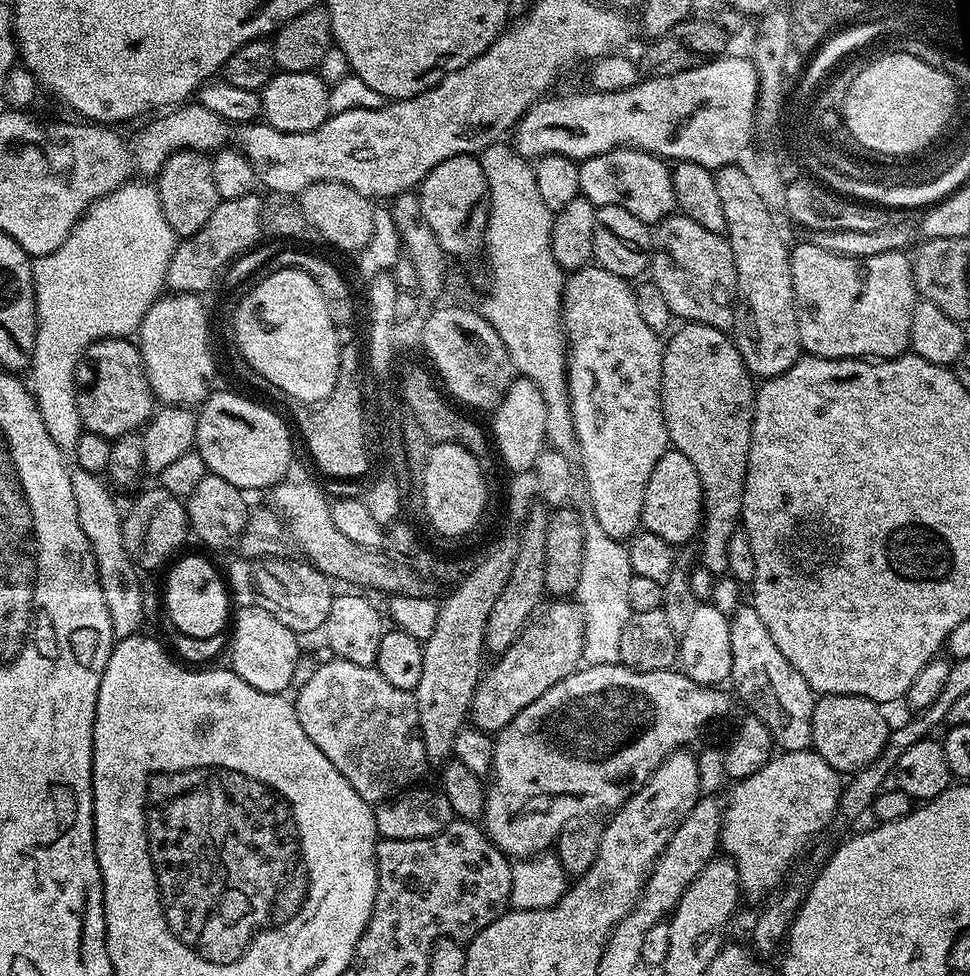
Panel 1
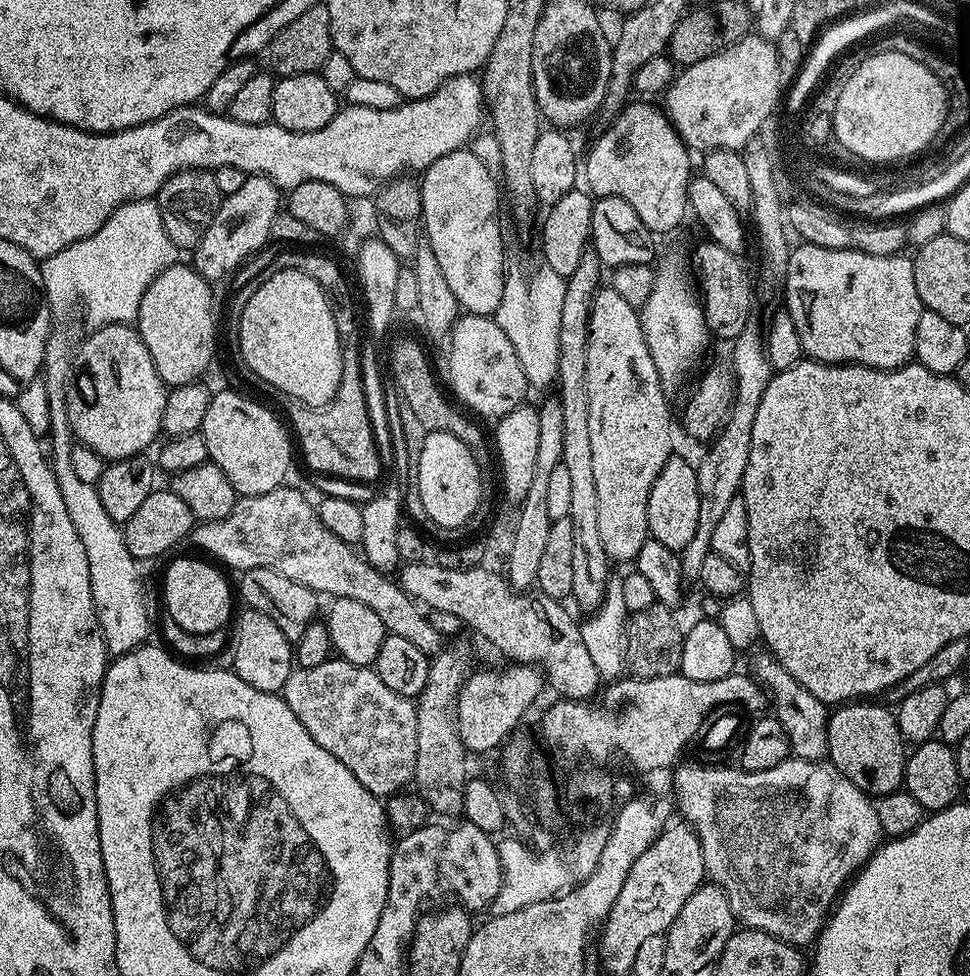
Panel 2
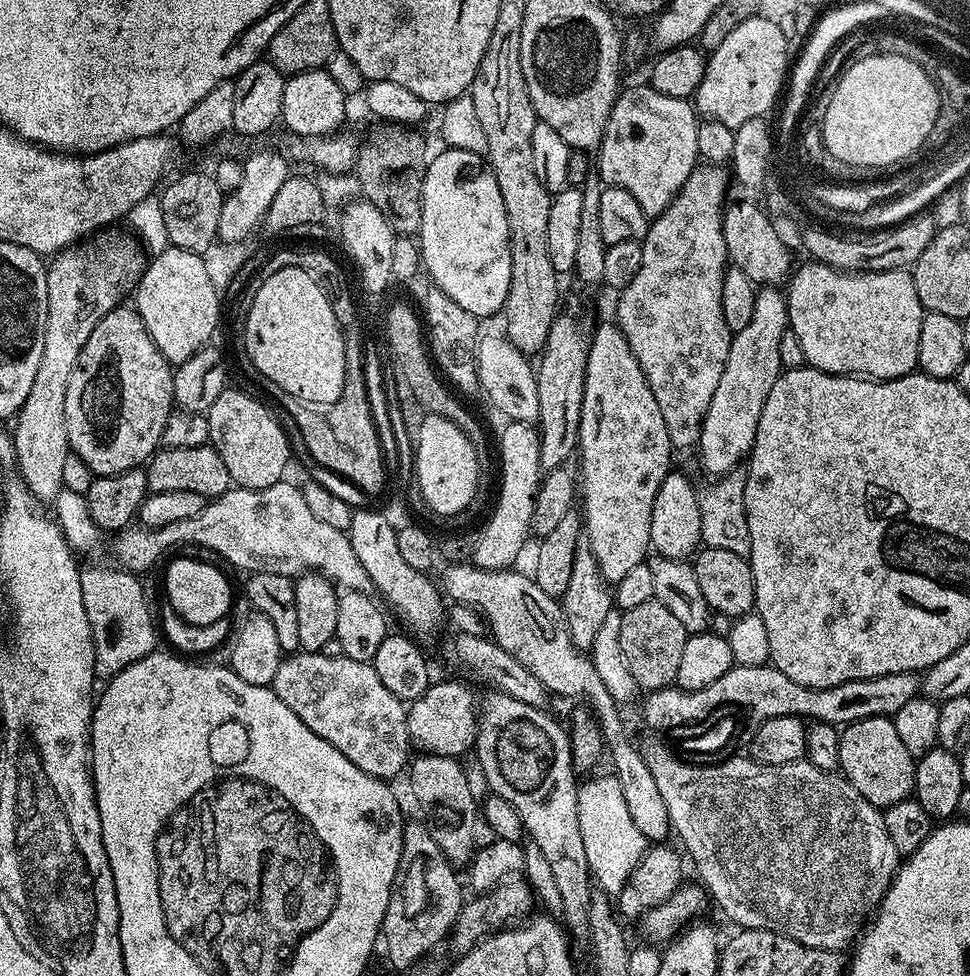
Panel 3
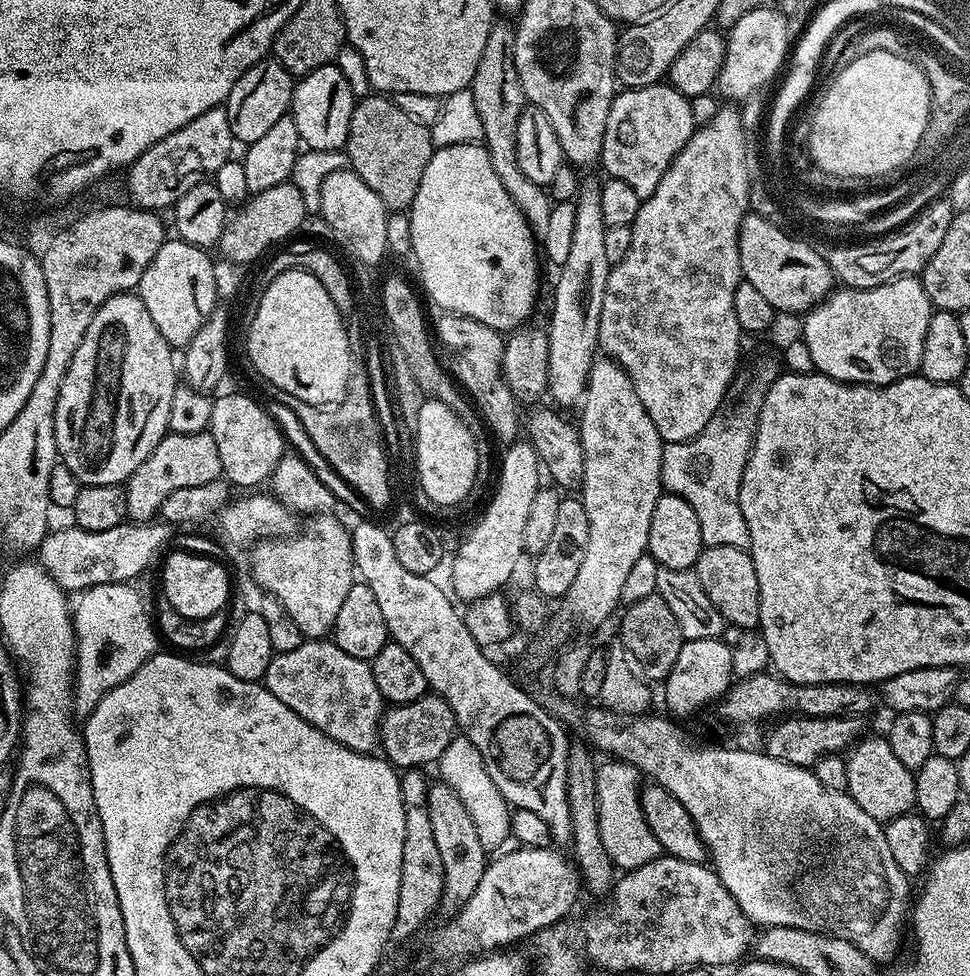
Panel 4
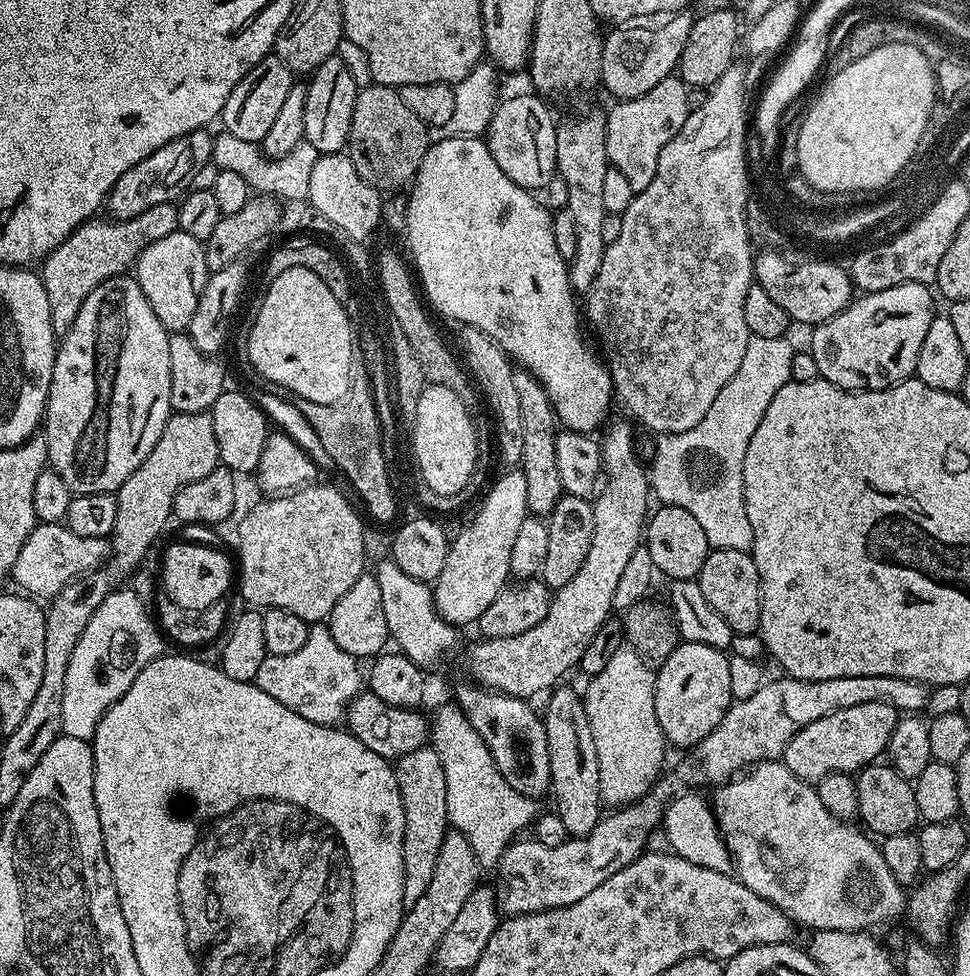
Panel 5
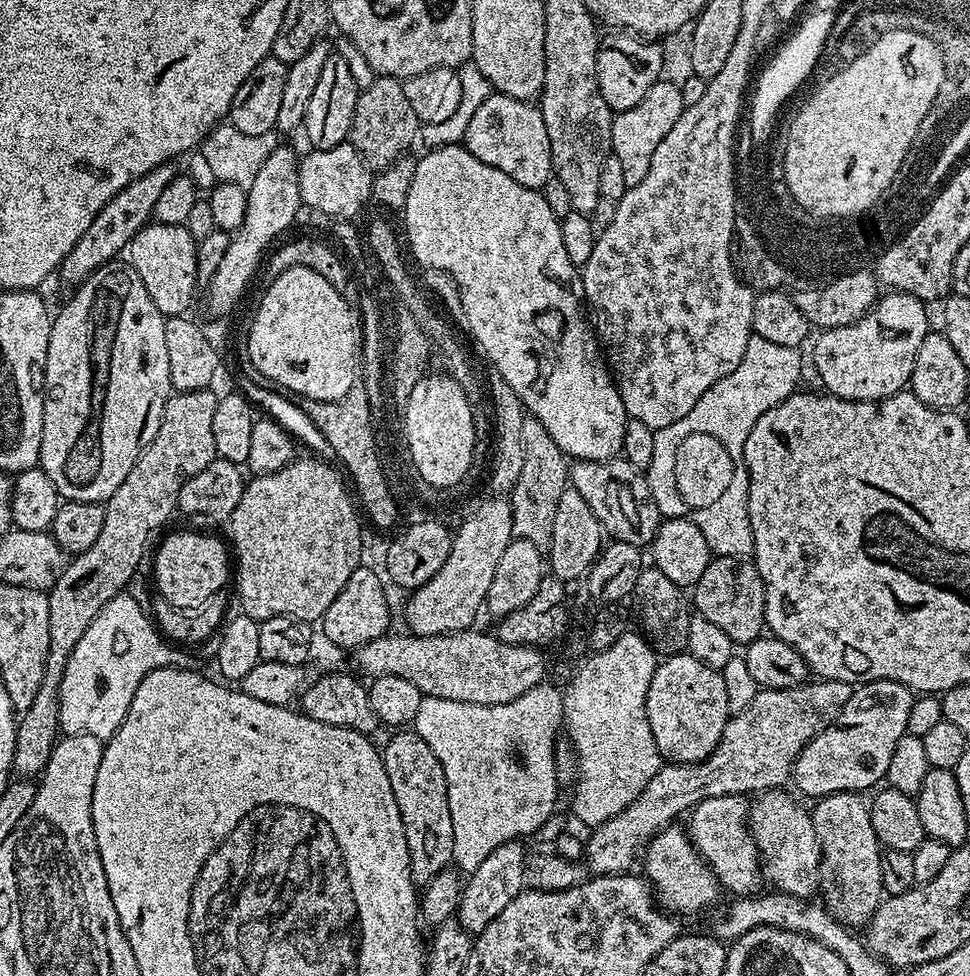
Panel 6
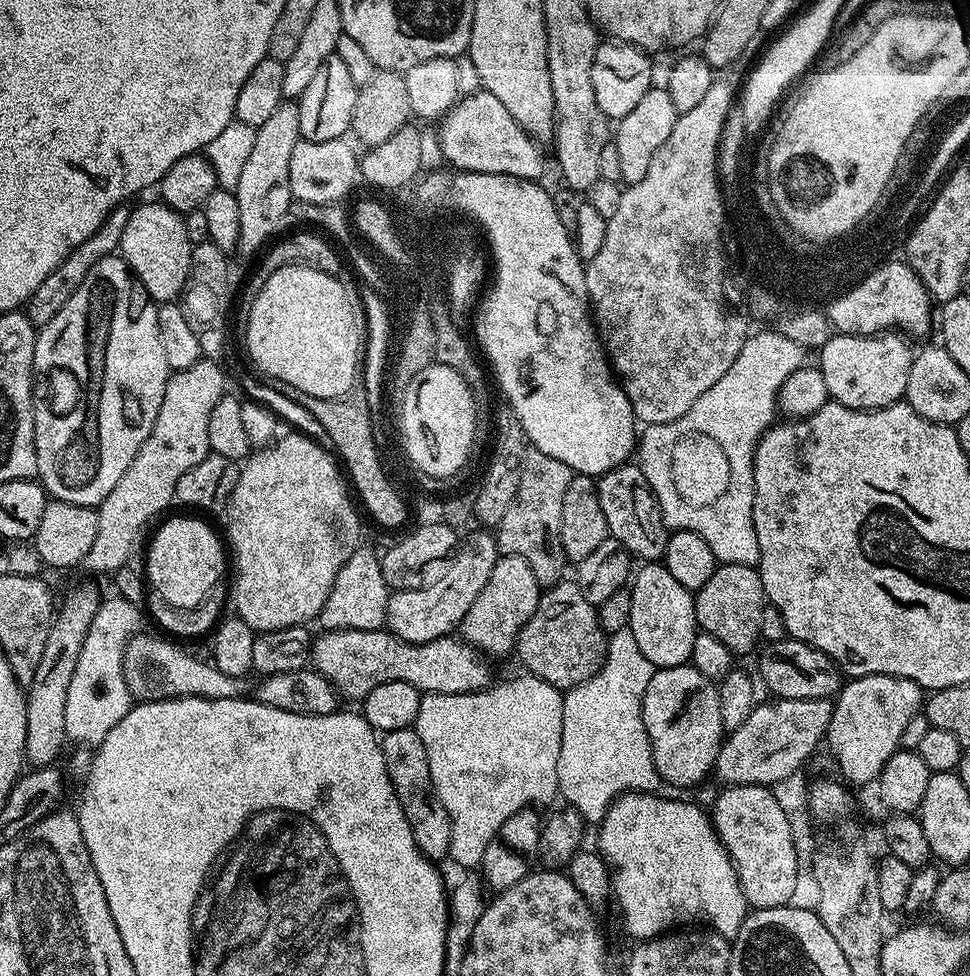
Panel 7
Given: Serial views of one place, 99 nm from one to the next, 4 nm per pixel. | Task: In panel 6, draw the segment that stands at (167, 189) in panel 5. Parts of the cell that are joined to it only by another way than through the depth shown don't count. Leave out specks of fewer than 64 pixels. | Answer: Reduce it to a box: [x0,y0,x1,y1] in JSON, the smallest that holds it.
[58,162,178,286]

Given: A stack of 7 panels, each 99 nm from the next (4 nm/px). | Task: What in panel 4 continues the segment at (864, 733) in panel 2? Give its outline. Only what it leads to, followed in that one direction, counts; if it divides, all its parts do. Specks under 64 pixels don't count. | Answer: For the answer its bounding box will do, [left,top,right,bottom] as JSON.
[846,735,916,822]

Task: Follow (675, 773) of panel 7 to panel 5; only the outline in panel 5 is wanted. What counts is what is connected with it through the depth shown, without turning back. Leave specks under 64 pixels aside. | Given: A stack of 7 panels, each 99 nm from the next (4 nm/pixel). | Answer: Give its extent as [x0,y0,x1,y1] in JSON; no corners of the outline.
[654,642,734,750]

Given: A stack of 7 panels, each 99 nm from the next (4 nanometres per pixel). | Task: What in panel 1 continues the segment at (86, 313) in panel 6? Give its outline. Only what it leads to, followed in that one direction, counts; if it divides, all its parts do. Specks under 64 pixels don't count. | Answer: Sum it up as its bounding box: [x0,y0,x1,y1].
[76,338,154,438]

